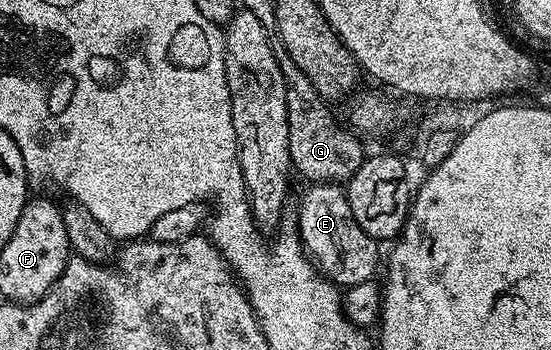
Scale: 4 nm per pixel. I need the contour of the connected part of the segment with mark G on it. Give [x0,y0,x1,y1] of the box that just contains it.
[270,35,366,183]

